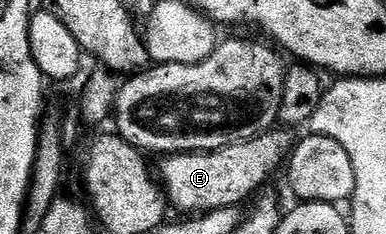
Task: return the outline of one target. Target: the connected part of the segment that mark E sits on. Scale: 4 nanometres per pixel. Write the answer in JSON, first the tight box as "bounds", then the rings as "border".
{"bounds":[160,128,292,212],"border":[[[282,128],[267,130],[265,134],[237,142],[219,150],[201,154],[171,154],[162,166],[160,182],[169,205],[178,210],[209,212],[225,206],[242,204],[249,194],[254,194],[278,169],[287,165],[291,156],[292,141]]]}

